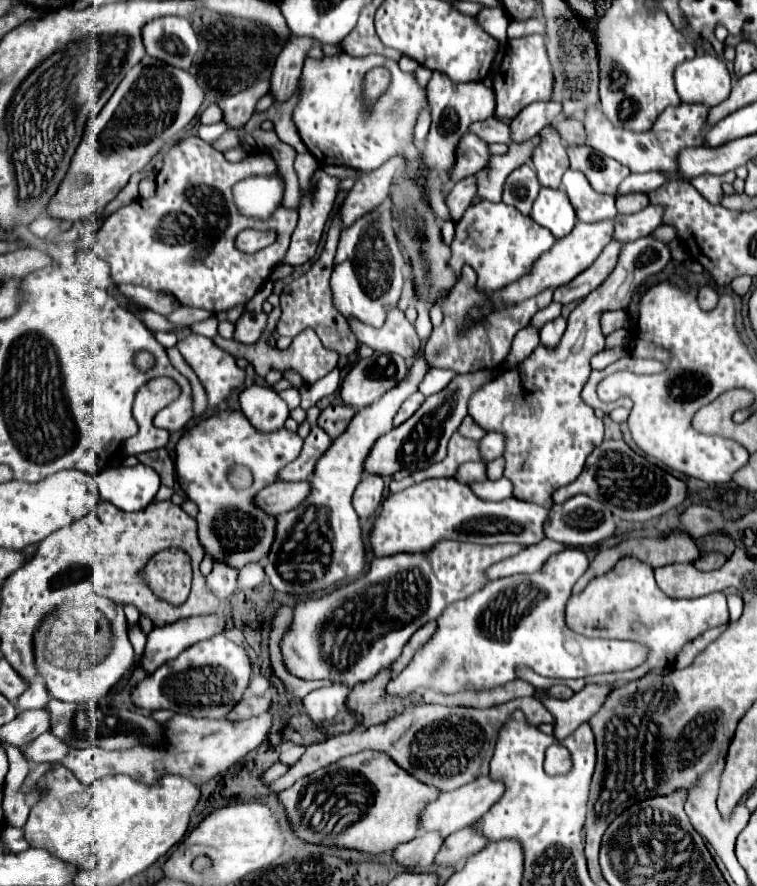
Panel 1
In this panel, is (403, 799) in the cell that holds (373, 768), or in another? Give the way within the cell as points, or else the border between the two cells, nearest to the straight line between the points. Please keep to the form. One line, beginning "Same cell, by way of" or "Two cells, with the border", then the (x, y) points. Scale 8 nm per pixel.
Same cell, by way of (392, 780)

